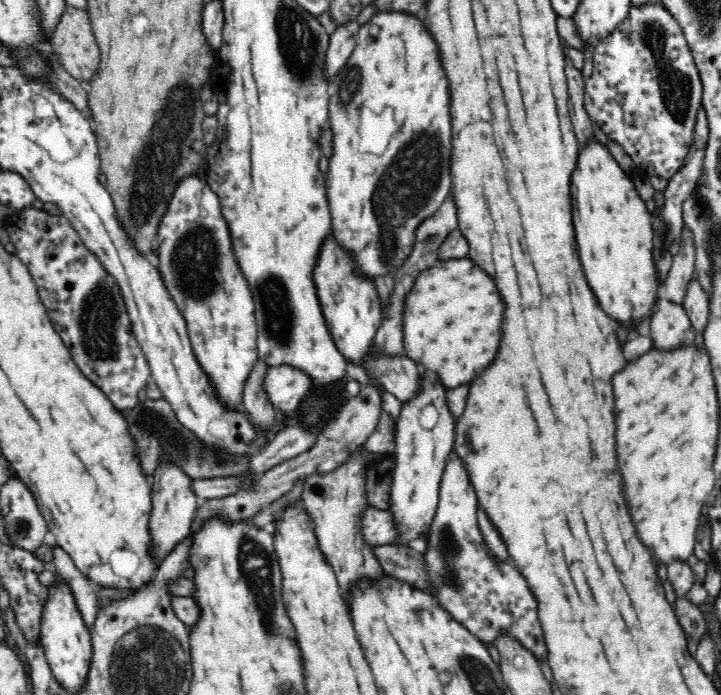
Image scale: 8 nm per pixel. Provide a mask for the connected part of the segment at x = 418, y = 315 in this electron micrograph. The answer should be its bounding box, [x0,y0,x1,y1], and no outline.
[403,257,504,389]

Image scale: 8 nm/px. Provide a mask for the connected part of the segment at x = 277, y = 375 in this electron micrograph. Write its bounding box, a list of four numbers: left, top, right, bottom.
[263,364,311,415]

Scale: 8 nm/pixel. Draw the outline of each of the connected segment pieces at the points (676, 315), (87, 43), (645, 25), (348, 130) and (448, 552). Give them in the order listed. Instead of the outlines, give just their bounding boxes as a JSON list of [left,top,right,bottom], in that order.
[[646,296,696,350],[50,5,101,85],[584,2,703,180],[325,12,451,280],[422,452,547,662]]

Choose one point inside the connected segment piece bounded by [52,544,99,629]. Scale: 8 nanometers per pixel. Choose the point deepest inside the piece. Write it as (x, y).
(83, 590)

